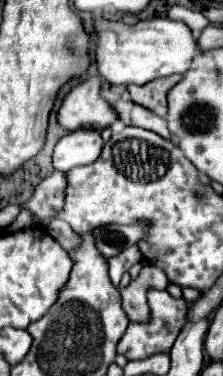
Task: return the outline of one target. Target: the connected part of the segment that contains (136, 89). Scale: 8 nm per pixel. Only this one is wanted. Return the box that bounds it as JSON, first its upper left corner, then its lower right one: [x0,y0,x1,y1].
[127,74,183,116]

